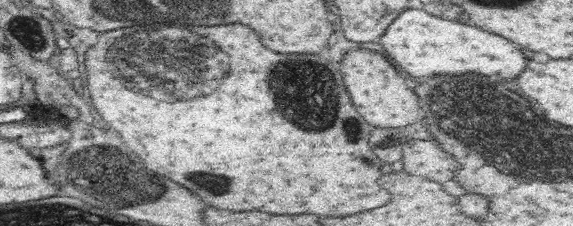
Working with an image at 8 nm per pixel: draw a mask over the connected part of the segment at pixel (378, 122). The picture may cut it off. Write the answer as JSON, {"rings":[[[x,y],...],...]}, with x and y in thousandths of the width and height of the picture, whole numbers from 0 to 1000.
{"rings":[[[623,221],[599,257],[599,292],[592,301],[606,381],[606,407],[616,442],[623,496],[637,522],[640,549],[654,566],[679,566],[689,584],[702,584],[707,558],[731,531],[735,469],[724,442],[724,416],[703,372],[700,327],[658,230]]]}

